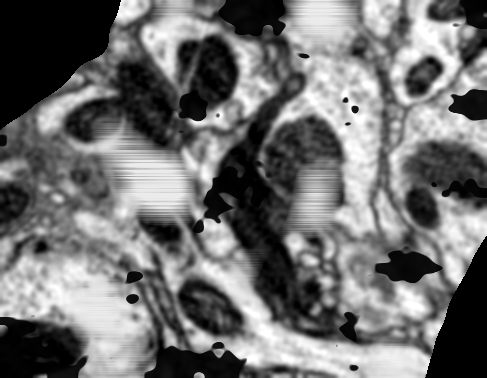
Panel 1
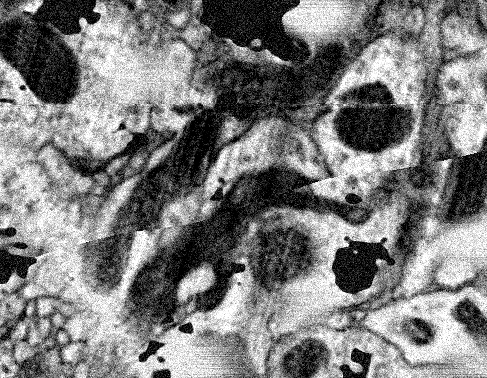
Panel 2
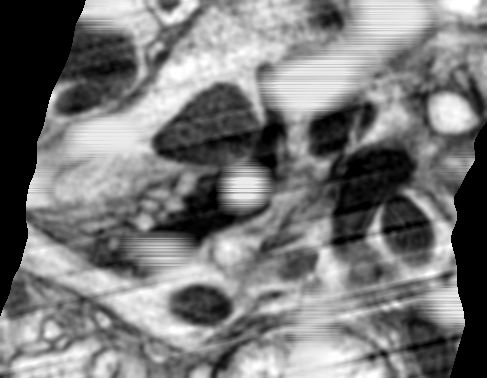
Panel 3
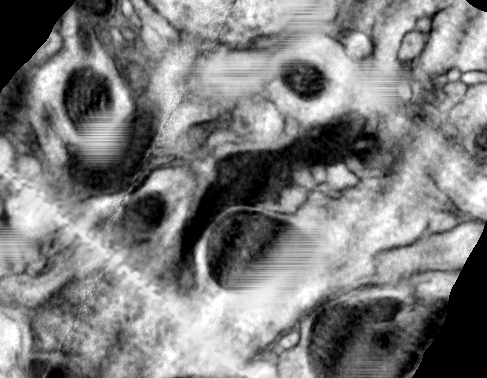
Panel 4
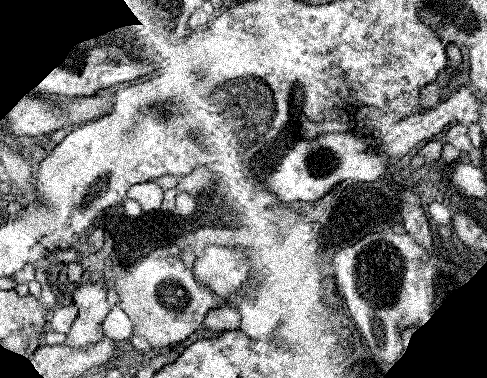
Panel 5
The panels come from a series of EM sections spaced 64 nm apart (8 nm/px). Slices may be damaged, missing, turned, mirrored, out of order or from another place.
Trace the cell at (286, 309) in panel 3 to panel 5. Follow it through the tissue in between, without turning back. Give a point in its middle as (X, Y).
(225, 318)

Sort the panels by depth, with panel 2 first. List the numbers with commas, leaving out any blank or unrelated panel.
2, 1, 3, 4, 5

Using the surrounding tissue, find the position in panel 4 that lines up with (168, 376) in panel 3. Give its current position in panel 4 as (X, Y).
(354, 19)

